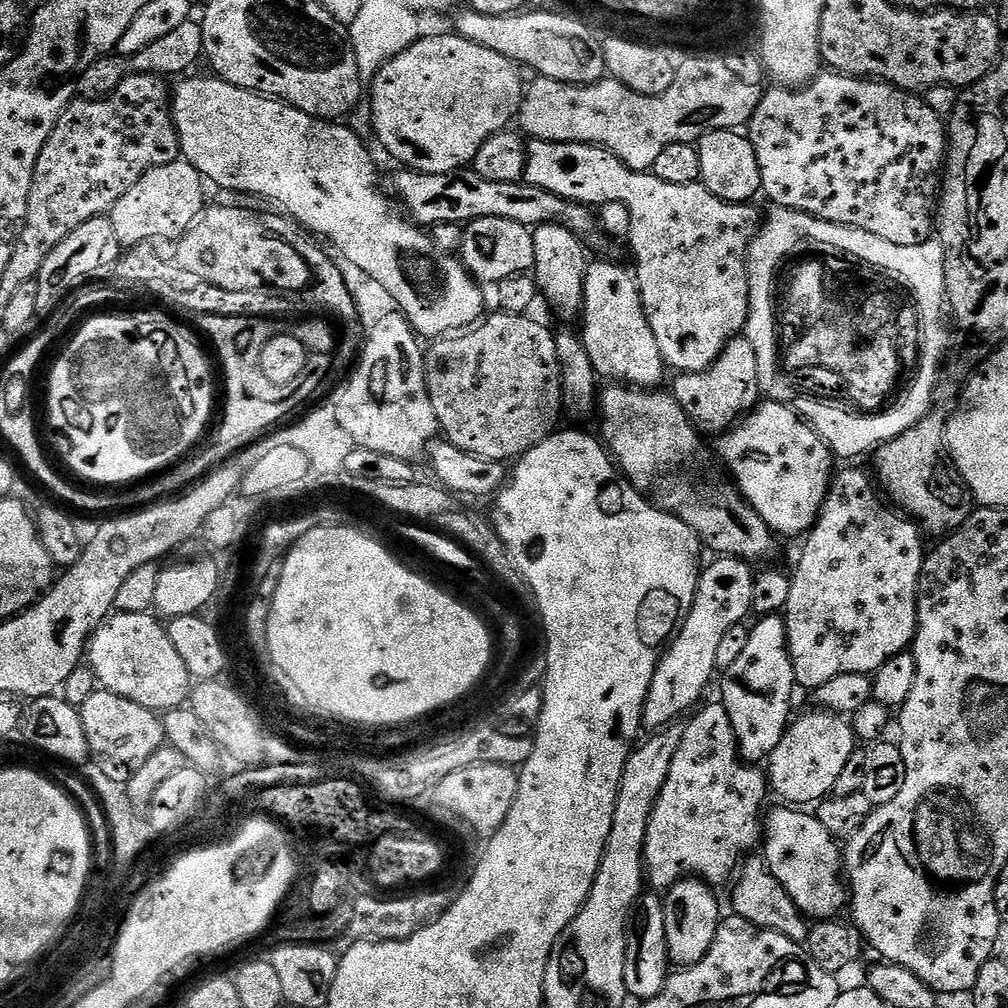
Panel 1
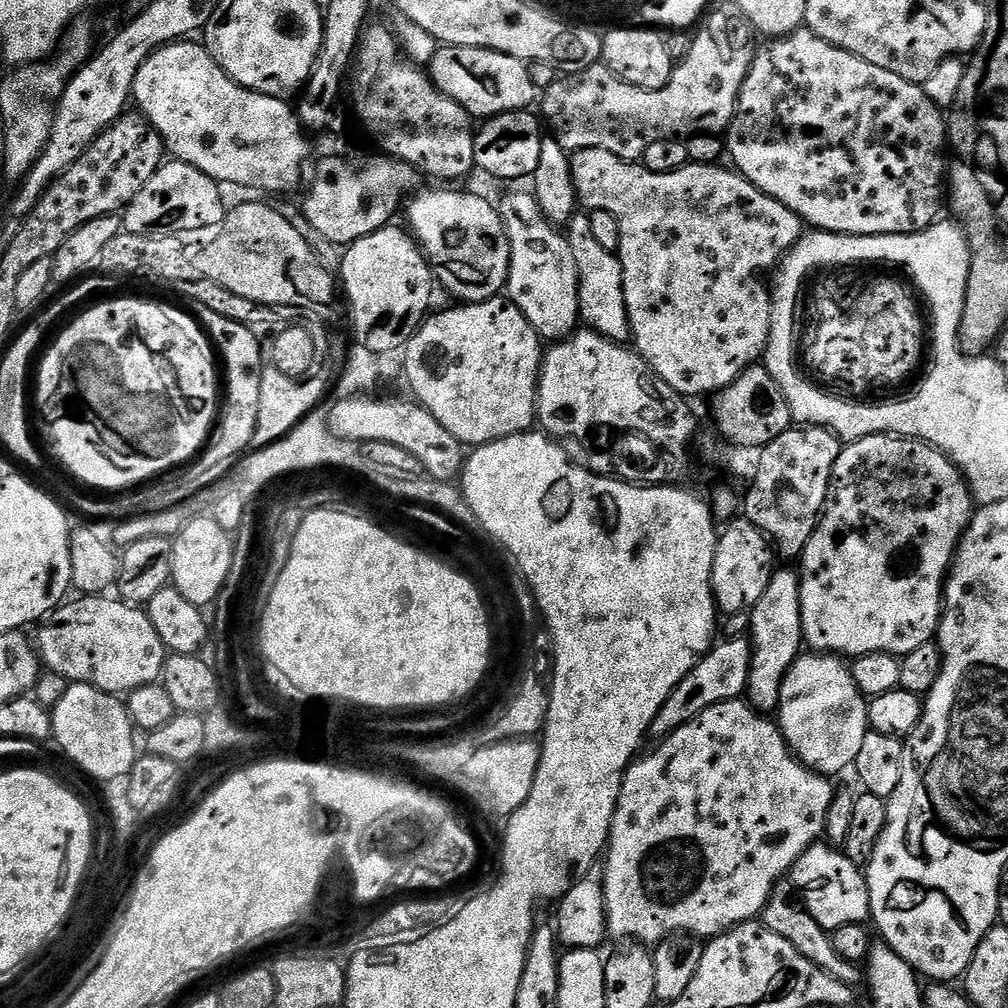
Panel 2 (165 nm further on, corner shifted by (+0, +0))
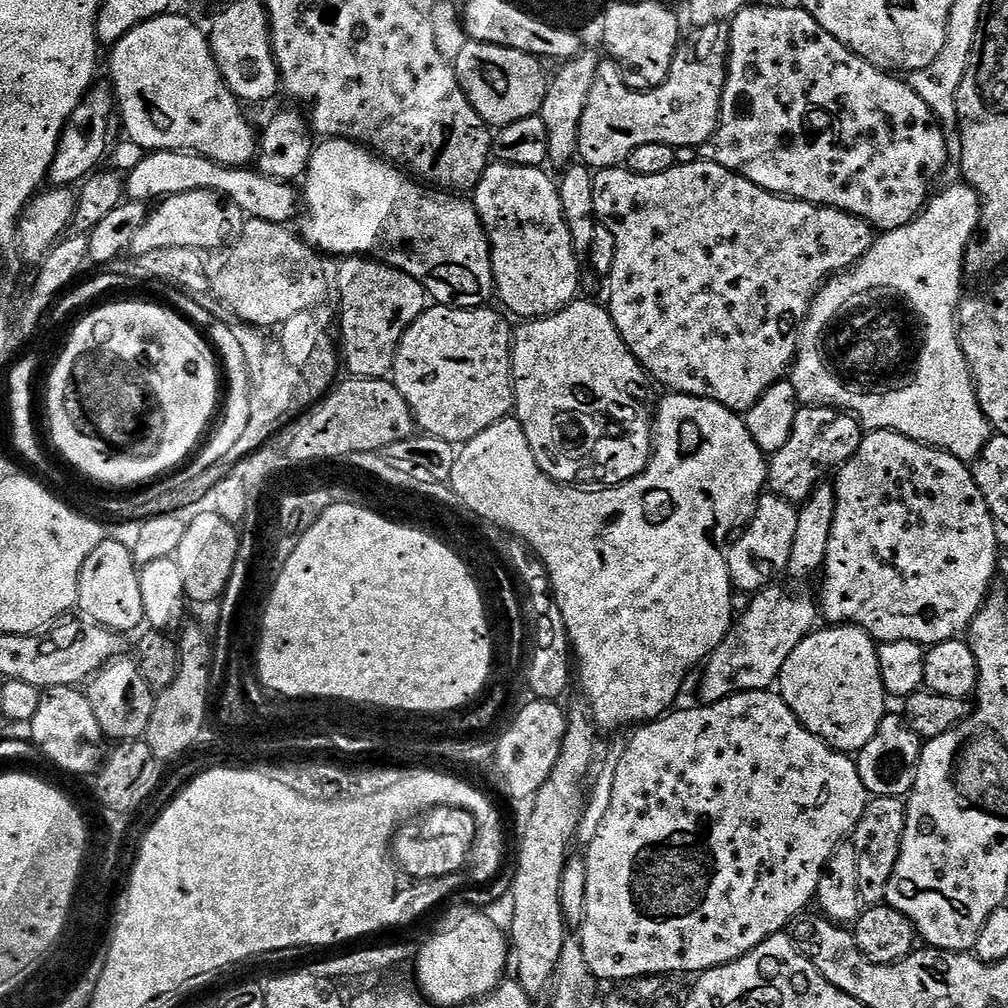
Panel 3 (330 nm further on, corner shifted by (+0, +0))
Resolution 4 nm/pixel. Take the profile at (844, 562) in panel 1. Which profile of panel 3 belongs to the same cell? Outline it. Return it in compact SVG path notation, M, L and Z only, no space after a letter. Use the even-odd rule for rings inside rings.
M890 430L868 432L864 441L858 446L854 455L838 469L834 476L836 489L836 517L830 534L828 557L824 560L822 581L824 580L824 597L819 597L818 608L829 625L854 624L868 632L872 639L880 644L890 642L914 642L931 646L938 642L946 642L963 637L971 629L972 619L984 607L993 587L992 579L996 576L996 531L998 525L992 512L986 506L986 498L982 498L982 490L978 490L976 479L972 477L972 469L965 461L954 454L944 452L941 448L933 448L930 444L920 444L917 440L906 438Z

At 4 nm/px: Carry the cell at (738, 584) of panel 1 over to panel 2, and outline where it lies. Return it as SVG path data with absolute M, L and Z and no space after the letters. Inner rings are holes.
M746 518L733 519L725 528L728 529L719 533L714 550L712 592L721 613L744 614L754 607L762 594L766 594L766 586L770 586L774 549L764 532Z

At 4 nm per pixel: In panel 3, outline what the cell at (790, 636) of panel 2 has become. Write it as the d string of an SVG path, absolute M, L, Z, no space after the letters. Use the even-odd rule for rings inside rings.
M764 494L755 501L755 508L756 513L748 529L731 541L732 549L729 547L726 552L733 589L749 594L764 591L773 582L779 581L776 579L780 575L783 577L787 573L794 533L798 530L798 508L793 501L775 494Z

